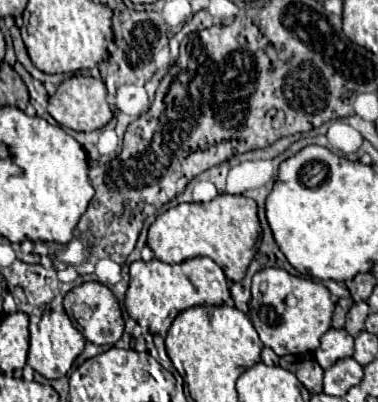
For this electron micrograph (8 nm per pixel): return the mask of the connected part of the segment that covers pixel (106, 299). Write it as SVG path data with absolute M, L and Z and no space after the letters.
M84 282L84 284L76 286L72 292L68 292L68 296L64 298L64 310L76 322L76 326L82 330L84 338L92 344L114 346L124 332L124 320L122 320L118 300L110 292L110 288L106 288L100 282Z

